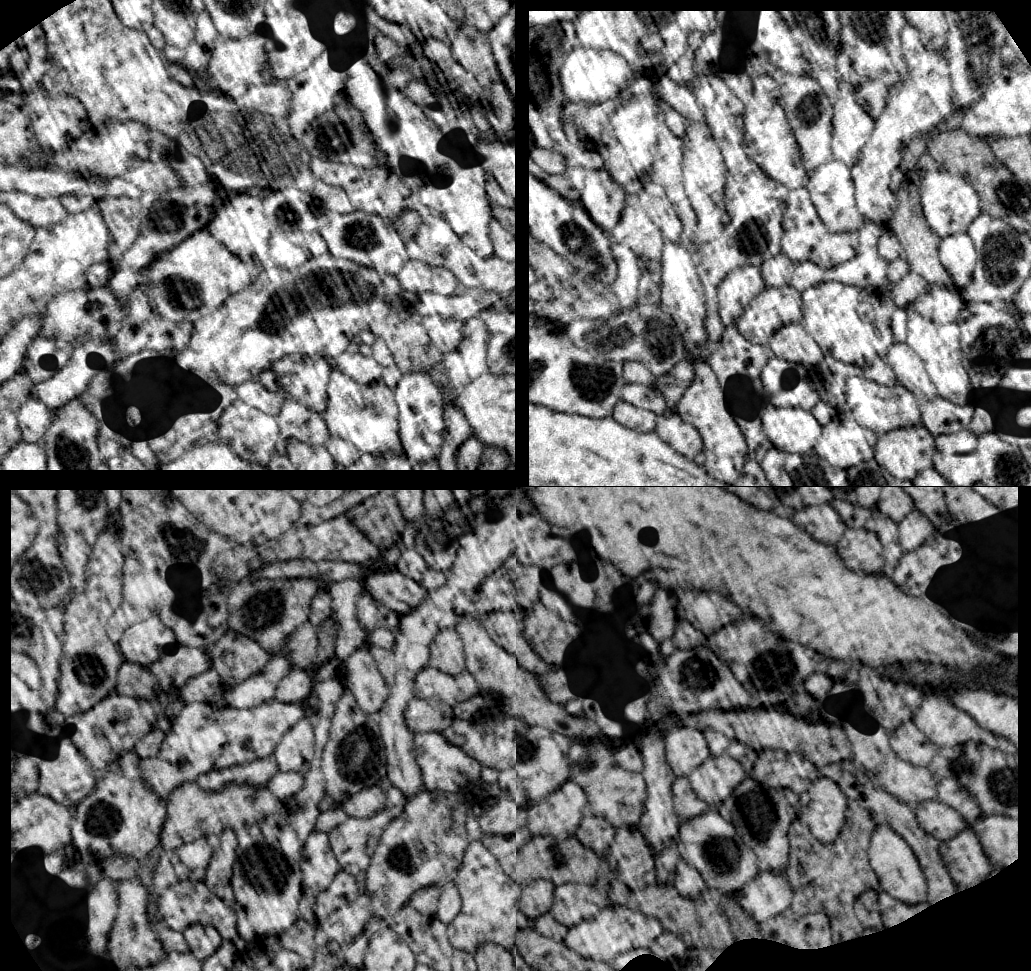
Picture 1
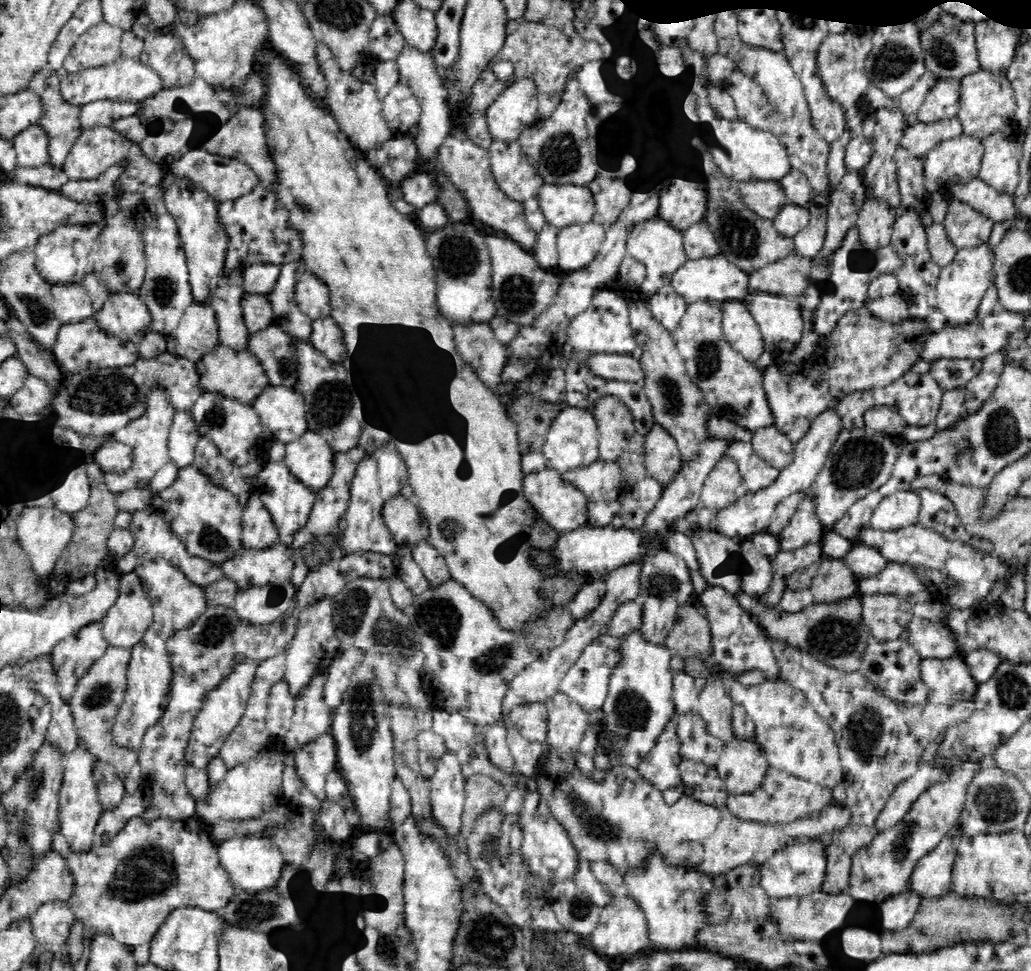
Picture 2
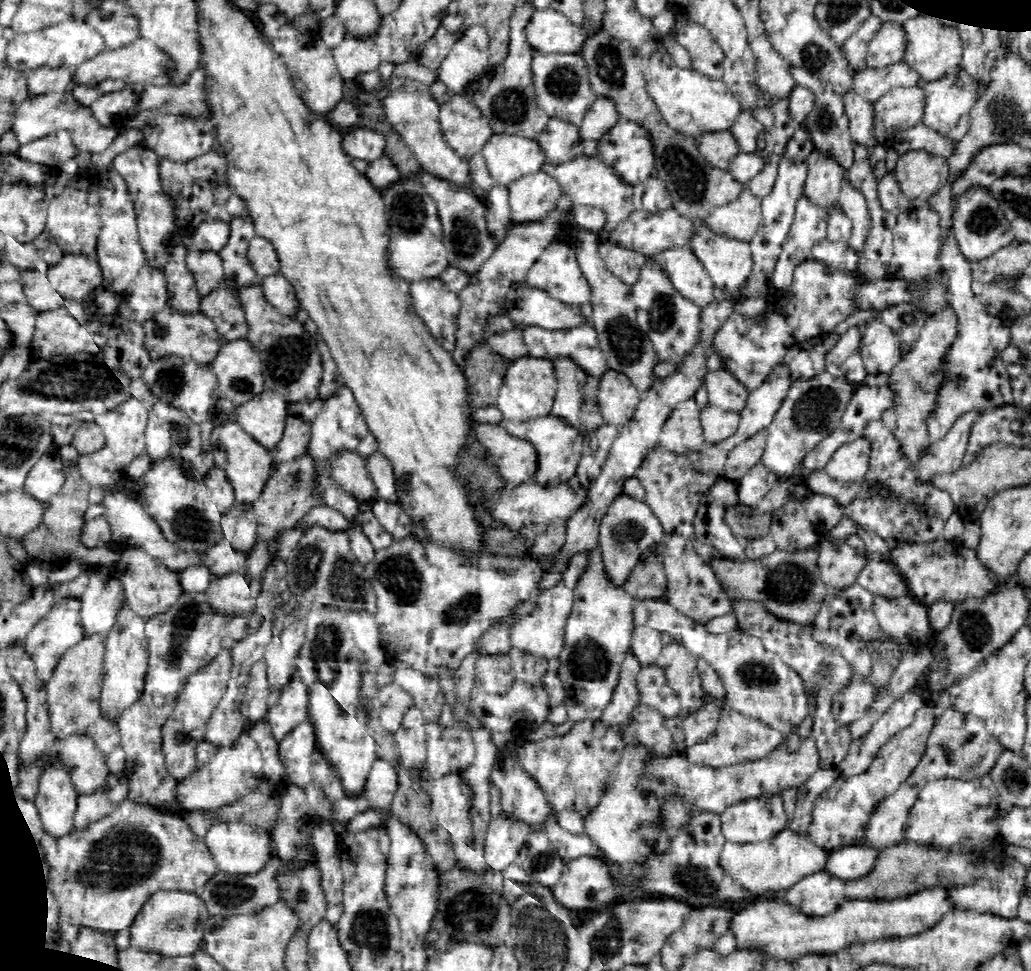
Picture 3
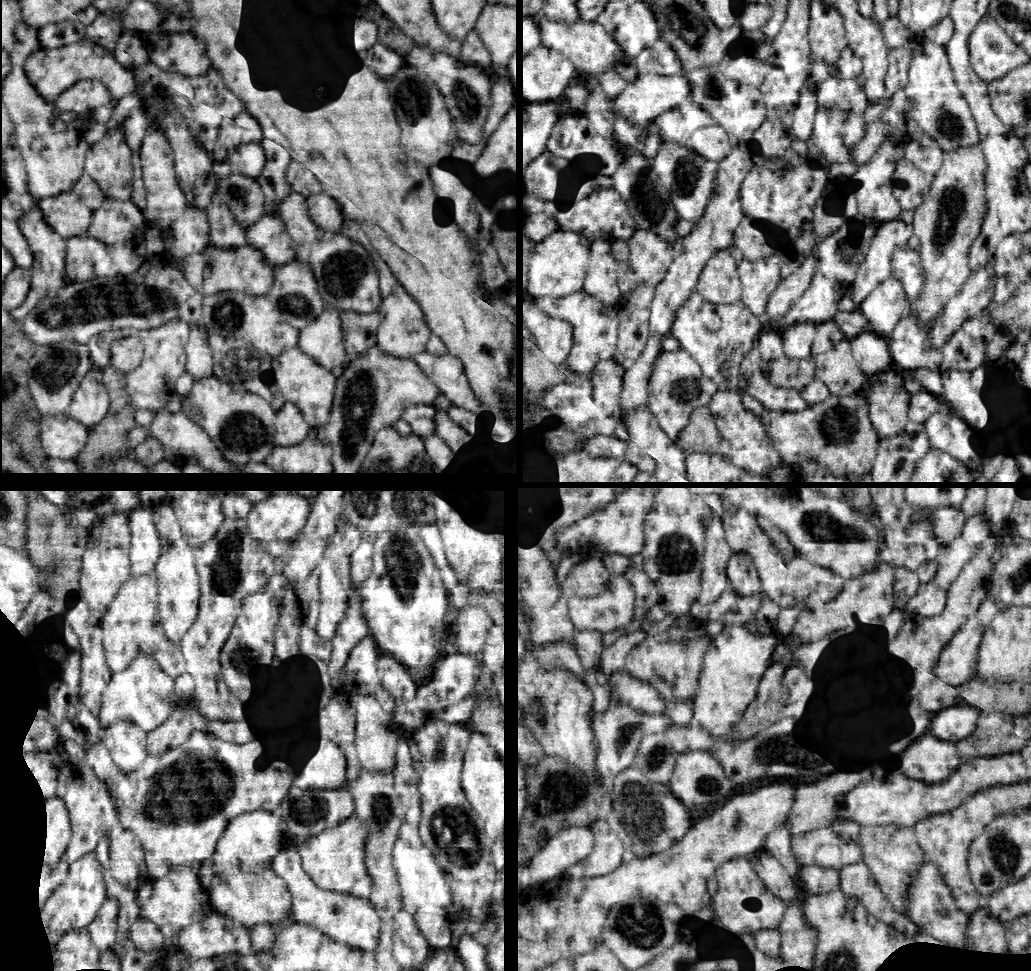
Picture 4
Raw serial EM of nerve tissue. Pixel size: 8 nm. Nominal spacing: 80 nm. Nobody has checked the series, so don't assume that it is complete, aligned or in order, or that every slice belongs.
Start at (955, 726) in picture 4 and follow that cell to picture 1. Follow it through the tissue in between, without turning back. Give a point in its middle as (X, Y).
(34, 416)

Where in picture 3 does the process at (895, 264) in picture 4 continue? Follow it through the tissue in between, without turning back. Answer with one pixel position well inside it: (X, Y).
(898, 510)

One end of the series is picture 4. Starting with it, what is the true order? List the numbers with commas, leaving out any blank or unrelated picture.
4, 3, 2, 1

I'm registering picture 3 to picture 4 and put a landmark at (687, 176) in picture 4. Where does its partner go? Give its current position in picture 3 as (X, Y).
(665, 317)

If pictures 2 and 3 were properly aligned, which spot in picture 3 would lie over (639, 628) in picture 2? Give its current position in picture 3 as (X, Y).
(598, 578)

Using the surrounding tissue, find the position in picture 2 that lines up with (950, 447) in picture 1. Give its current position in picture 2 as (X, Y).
(198, 343)

